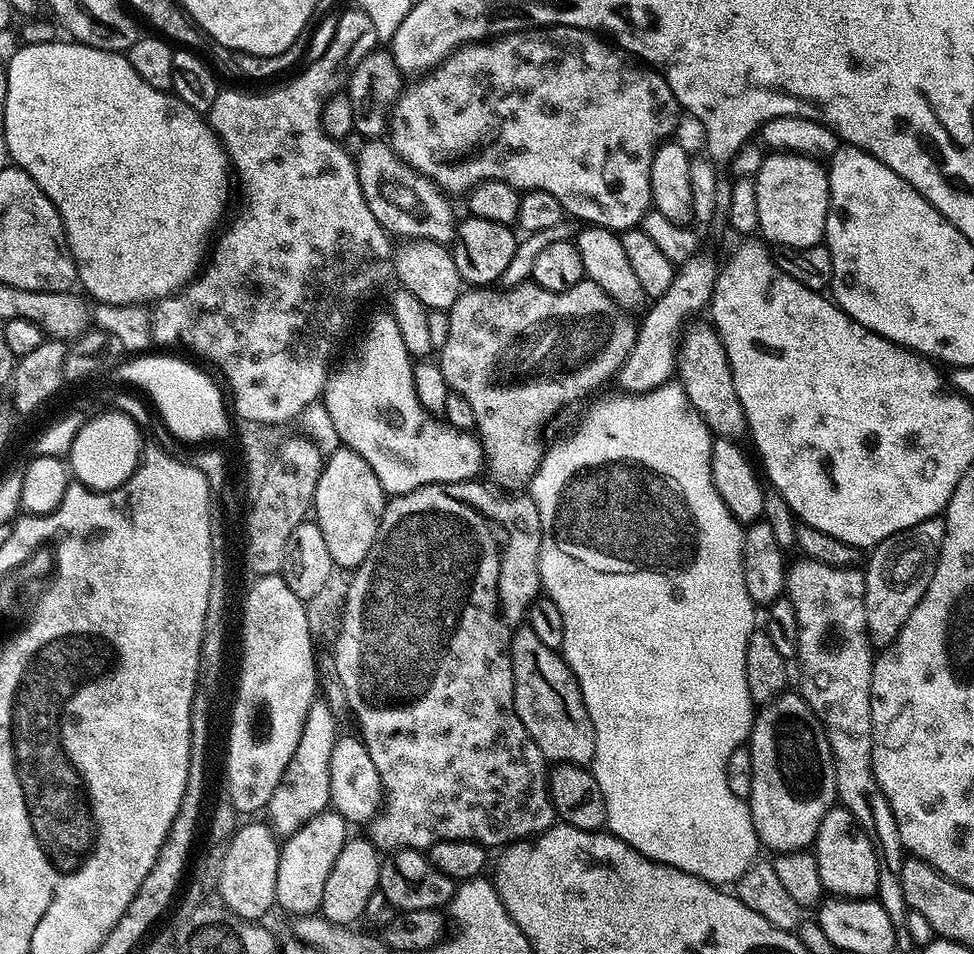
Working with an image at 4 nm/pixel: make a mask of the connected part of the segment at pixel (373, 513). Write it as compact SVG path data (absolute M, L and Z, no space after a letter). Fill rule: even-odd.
M343 446L324 461L324 468L316 483L314 522L322 530L322 539L330 549L330 558L337 569L355 570L370 554L380 529L386 493L374 470L354 450ZM316 512L316 516L315 516Z

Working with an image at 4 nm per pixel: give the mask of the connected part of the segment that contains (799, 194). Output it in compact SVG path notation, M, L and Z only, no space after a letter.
M773 151L765 155L754 179L758 194L758 222L760 223L758 232L759 235L765 236L763 239L769 245L782 248L805 248L823 241L828 217L828 169L819 159L802 156L799 152Z

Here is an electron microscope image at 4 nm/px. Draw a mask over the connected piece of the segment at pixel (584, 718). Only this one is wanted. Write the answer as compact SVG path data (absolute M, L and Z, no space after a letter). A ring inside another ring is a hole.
M521 626L512 636L514 706L522 726L534 738L545 761L556 764L591 765L594 758L594 726L582 698L580 684L569 670L563 655L546 646L529 626Z

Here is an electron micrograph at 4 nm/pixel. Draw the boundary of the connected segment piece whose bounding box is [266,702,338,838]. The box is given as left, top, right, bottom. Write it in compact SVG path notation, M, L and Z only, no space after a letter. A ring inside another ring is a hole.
M314 702L310 706L302 726L302 738L298 738L298 746L294 746L294 758L290 758L266 809L266 823L280 838L295 834L330 804L330 754L334 754L338 729L331 710L320 703Z

